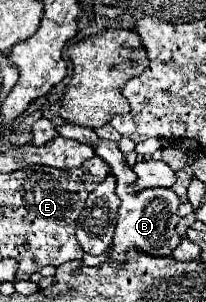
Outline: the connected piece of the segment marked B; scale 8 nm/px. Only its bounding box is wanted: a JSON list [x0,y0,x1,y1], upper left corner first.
[57,123,179,263]

